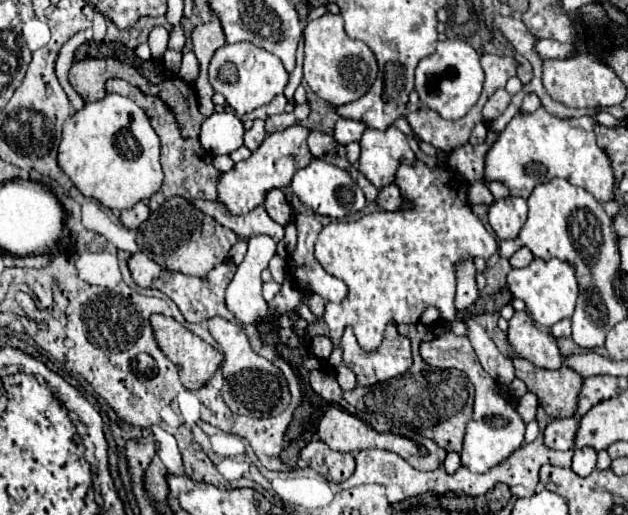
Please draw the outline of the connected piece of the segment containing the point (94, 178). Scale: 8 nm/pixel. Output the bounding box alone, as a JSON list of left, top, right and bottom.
[58,94,164,210]

